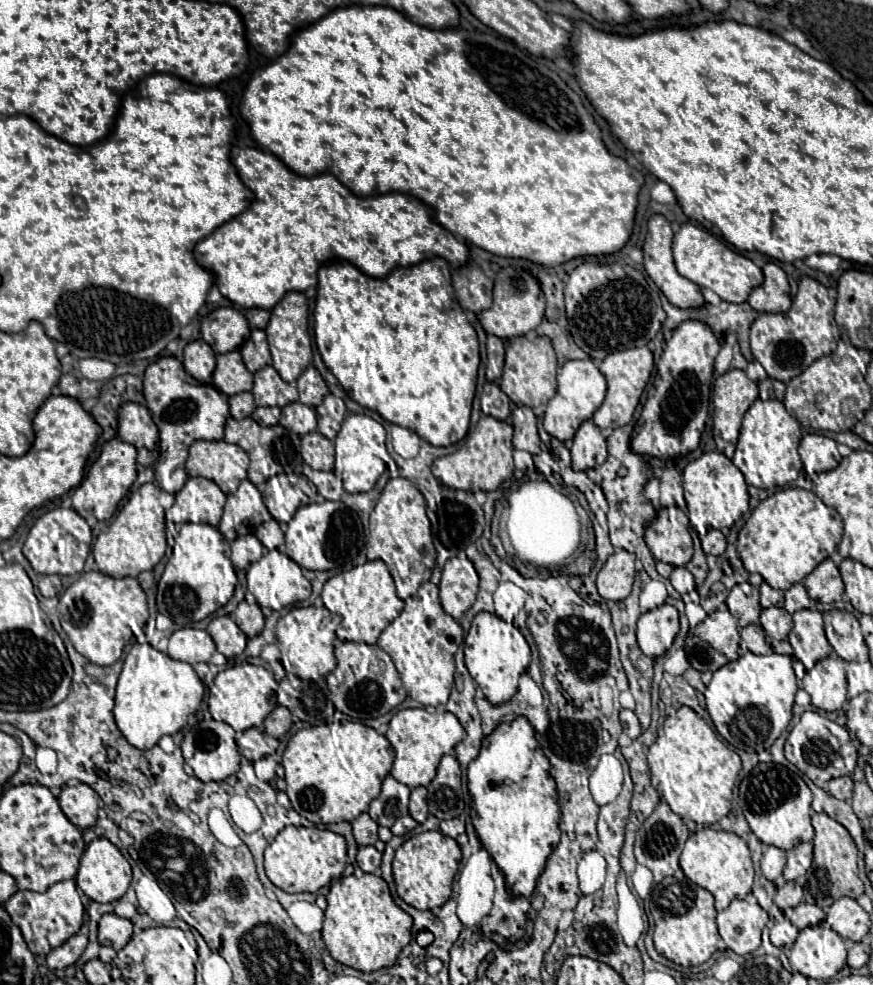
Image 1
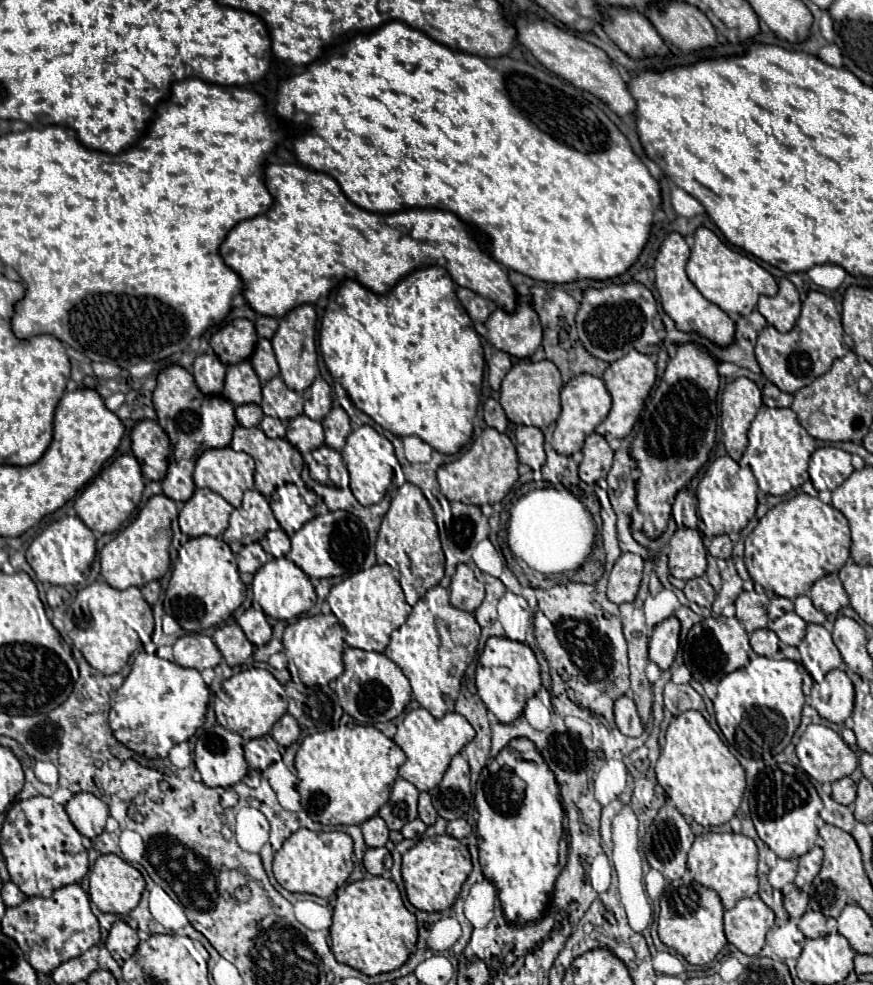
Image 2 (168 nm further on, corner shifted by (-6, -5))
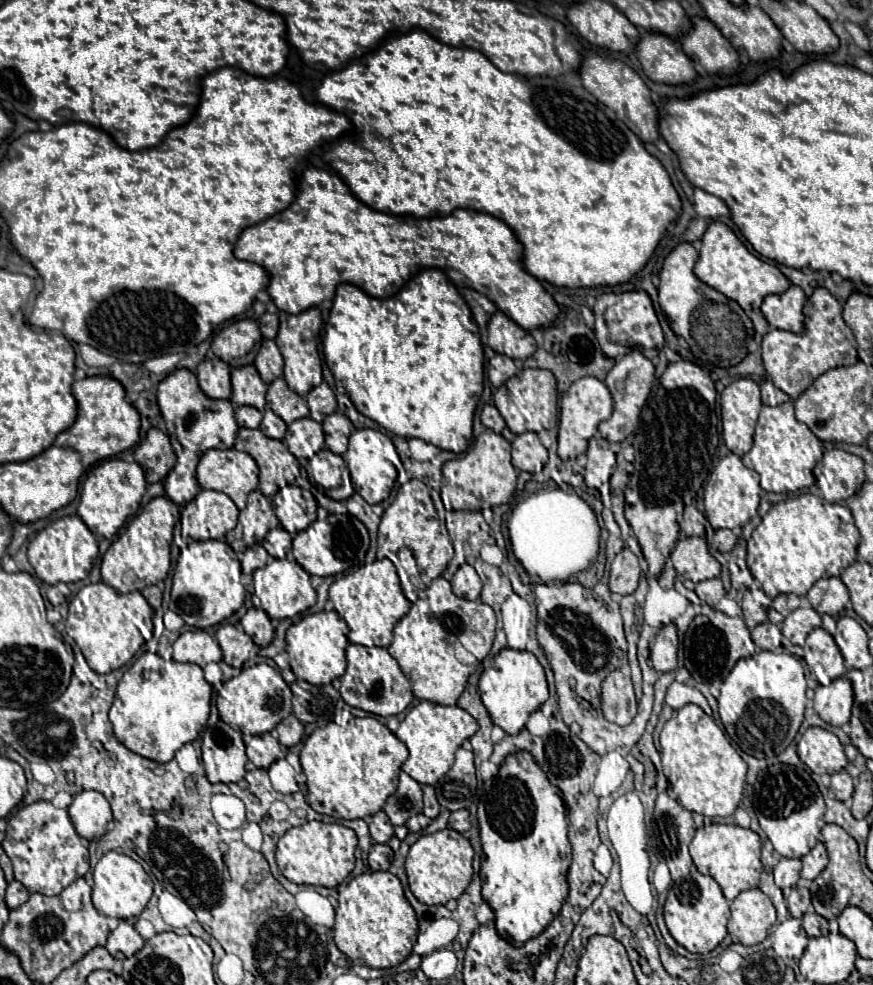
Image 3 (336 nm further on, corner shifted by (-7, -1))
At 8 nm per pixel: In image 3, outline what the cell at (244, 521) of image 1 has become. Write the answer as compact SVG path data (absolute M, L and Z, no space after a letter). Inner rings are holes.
M256 489L248 495L248 505L244 511L240 511L236 527L226 535L226 543L236 553L242 553L252 545L260 545L266 533L270 531L270 527L274 525L276 525L276 517L272 503Z

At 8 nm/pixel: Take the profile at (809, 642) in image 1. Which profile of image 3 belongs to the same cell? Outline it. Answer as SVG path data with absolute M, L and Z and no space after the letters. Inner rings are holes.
M816 627L808 635L804 645L804 661L820 685L828 685L844 675L844 657L840 655L832 635L822 627Z

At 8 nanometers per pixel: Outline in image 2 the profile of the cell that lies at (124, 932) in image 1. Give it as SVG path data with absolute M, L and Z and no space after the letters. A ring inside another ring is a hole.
M125 921L113 923L105 947L109 949L109 953L115 961L129 959L135 953L137 945L139 945L139 937L137 937L135 929L131 929Z

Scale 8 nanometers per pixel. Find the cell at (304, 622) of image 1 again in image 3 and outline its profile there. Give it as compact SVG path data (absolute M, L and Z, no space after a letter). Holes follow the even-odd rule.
M320 611L312 615L304 615L286 631L286 647L273 660L280 670L293 671L297 679L304 679L312 685L328 685L332 679L342 677L346 671L346 647L348 639L344 635L346 623L332 611Z

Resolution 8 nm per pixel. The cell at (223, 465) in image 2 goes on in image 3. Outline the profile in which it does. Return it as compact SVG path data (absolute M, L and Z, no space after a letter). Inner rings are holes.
M210 449L198 463L198 483L202 489L226 493L238 509L244 509L246 495L258 487L256 461L238 449Z

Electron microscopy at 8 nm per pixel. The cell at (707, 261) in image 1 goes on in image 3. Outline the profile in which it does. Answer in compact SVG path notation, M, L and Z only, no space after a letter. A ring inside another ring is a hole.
M712 221L702 235L702 249L700 257L694 265L694 275L710 285L712 289L724 293L728 299L736 301L740 307L744 307L746 313L752 309L758 309L762 299L770 293L782 293L790 287L790 281L780 273L778 267L764 263L756 255L752 255L734 235L730 227L726 227L720 221Z

